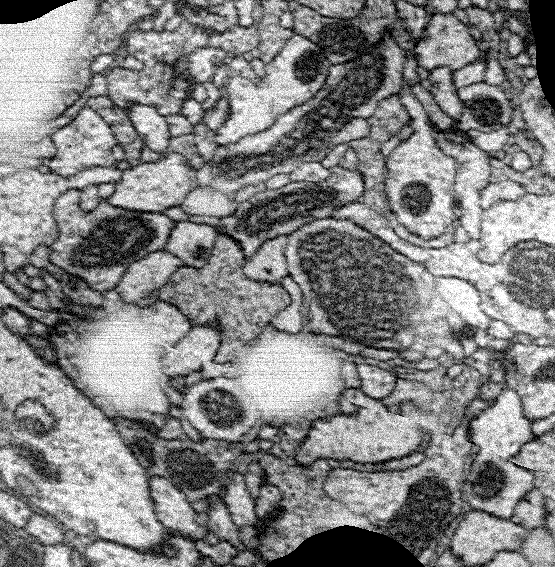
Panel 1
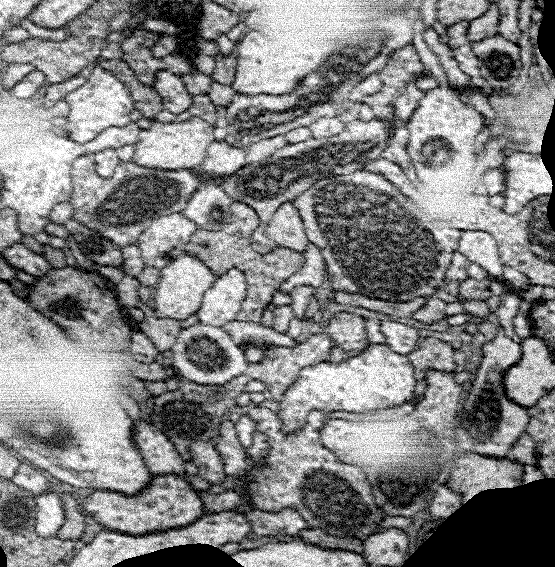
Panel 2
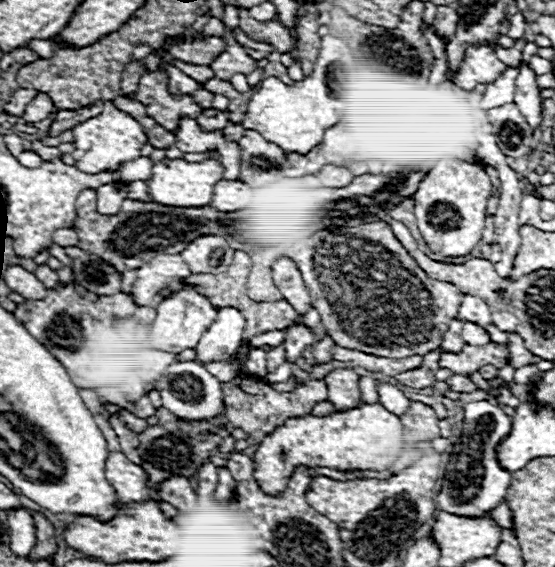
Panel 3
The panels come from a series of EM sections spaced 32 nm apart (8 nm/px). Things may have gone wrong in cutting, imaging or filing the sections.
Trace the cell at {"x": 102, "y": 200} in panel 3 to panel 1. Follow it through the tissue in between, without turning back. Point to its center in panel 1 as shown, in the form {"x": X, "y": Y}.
{"x": 90, "y": 197}

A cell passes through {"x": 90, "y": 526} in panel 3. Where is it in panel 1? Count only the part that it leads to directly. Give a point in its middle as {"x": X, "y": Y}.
{"x": 116, "y": 563}

